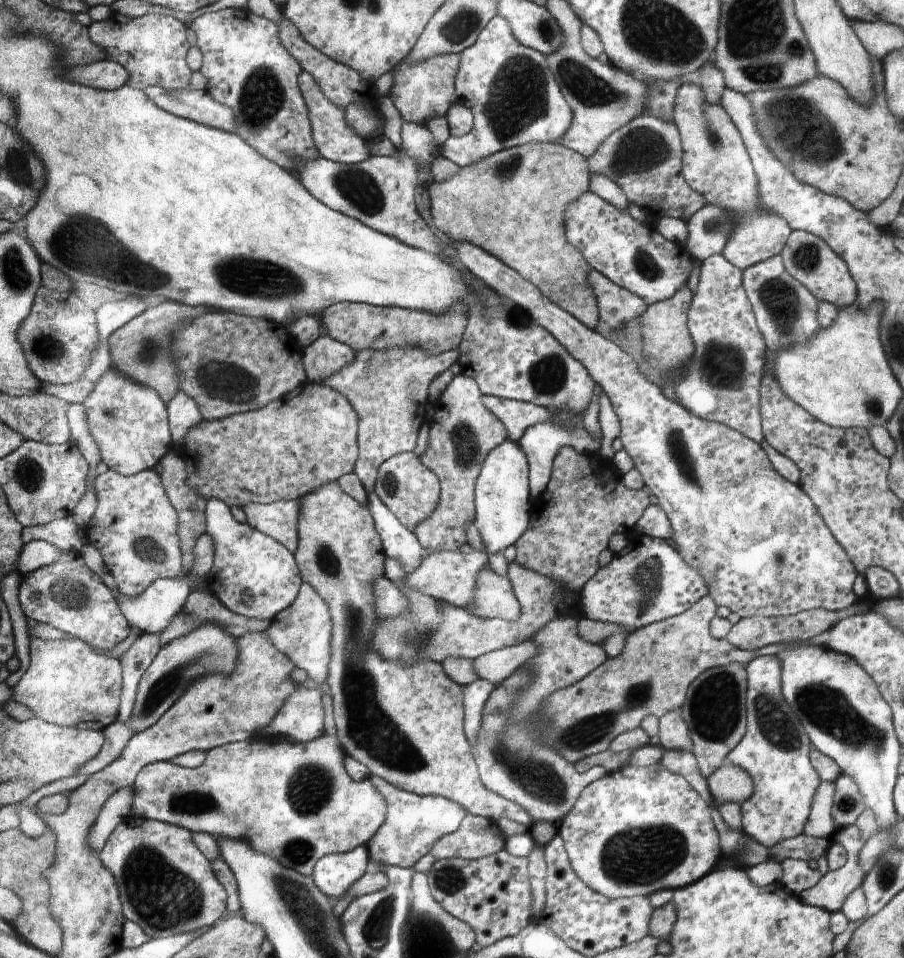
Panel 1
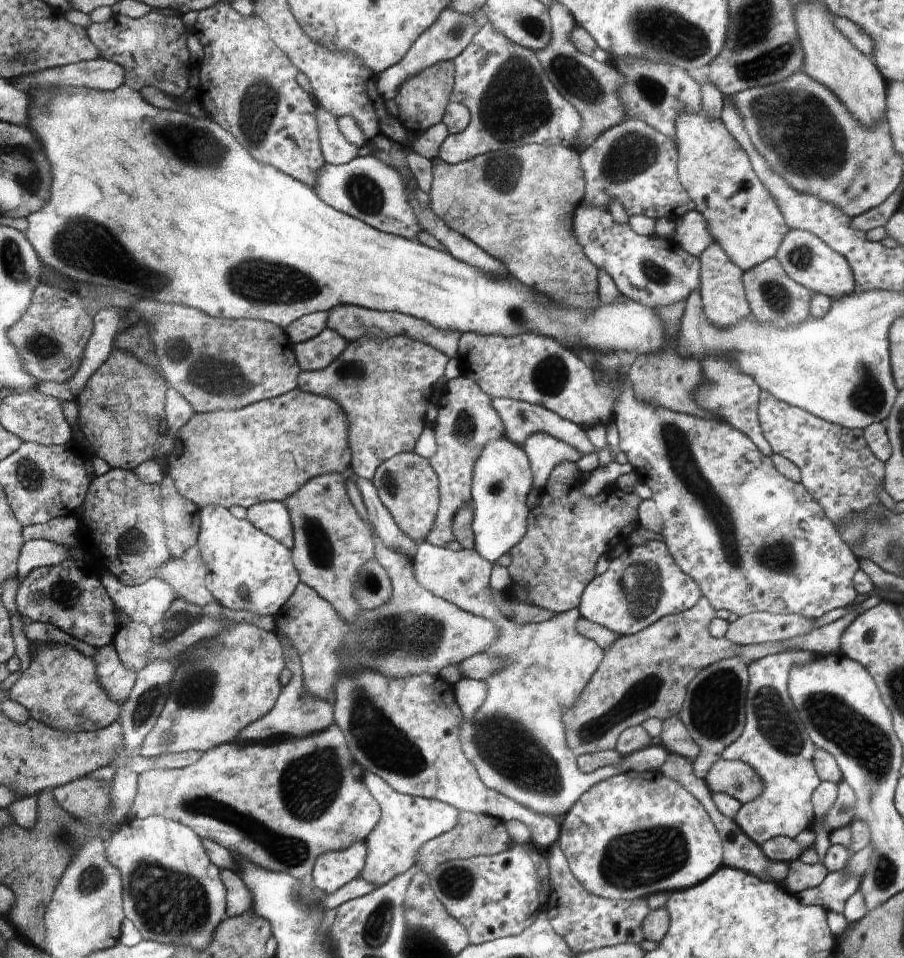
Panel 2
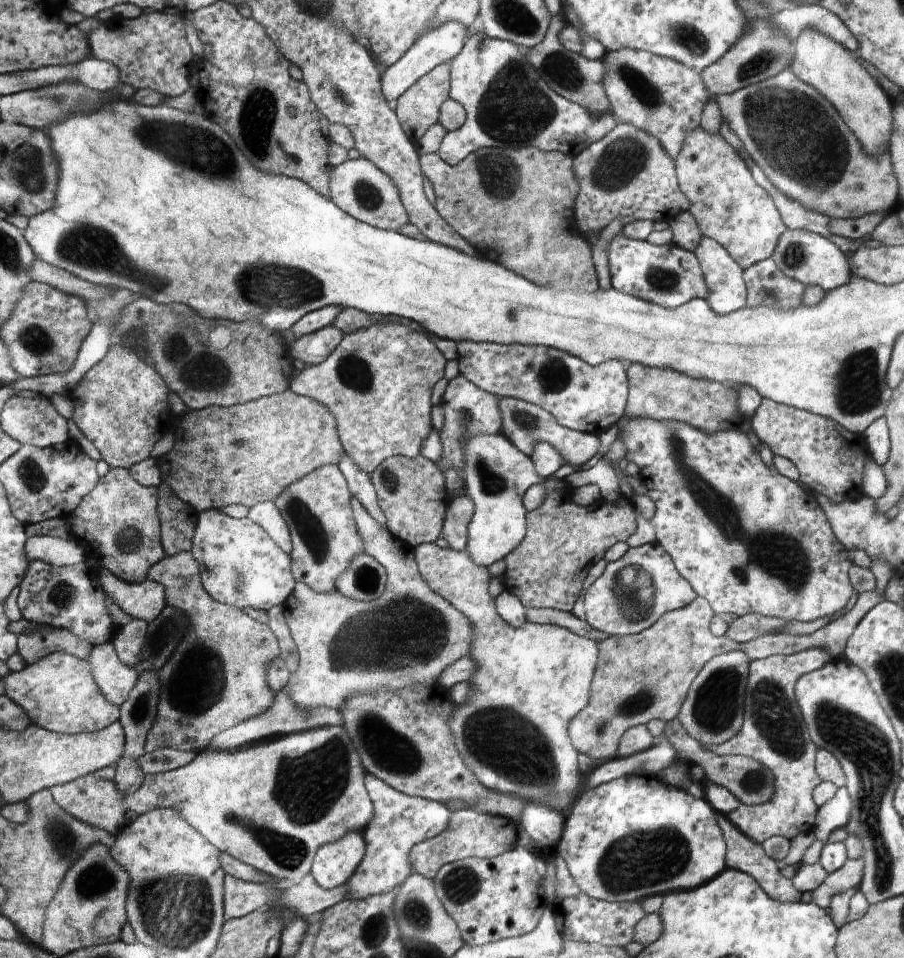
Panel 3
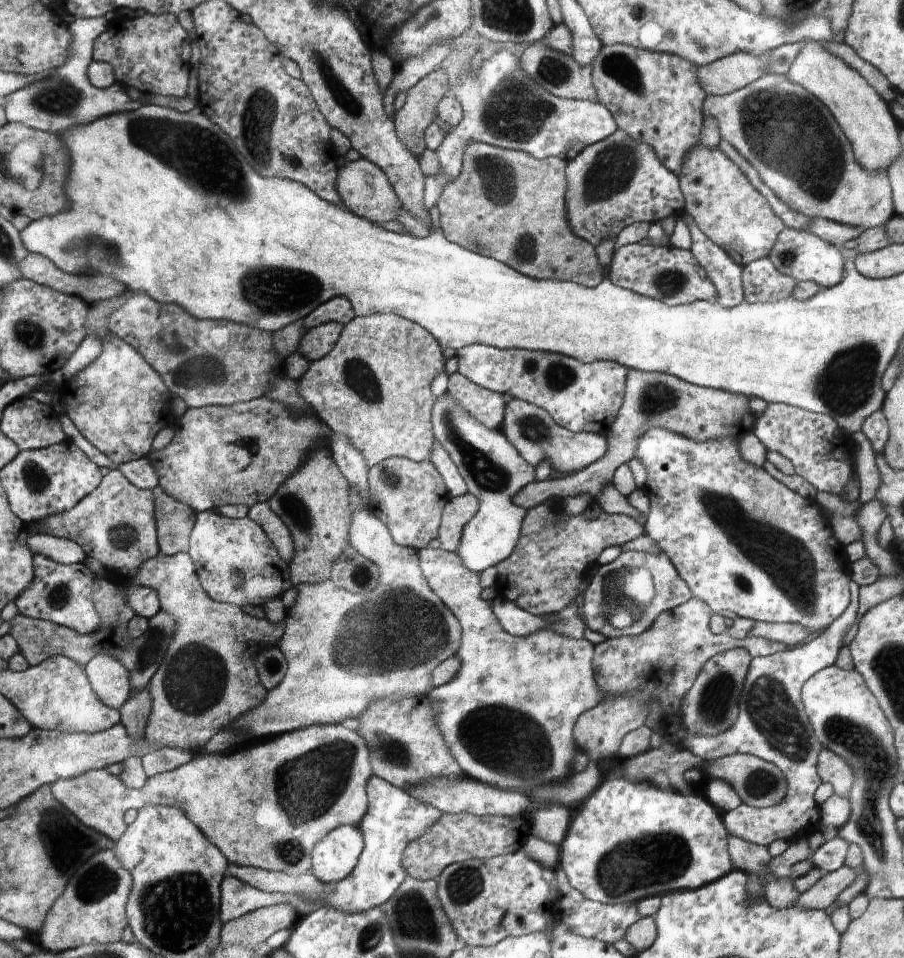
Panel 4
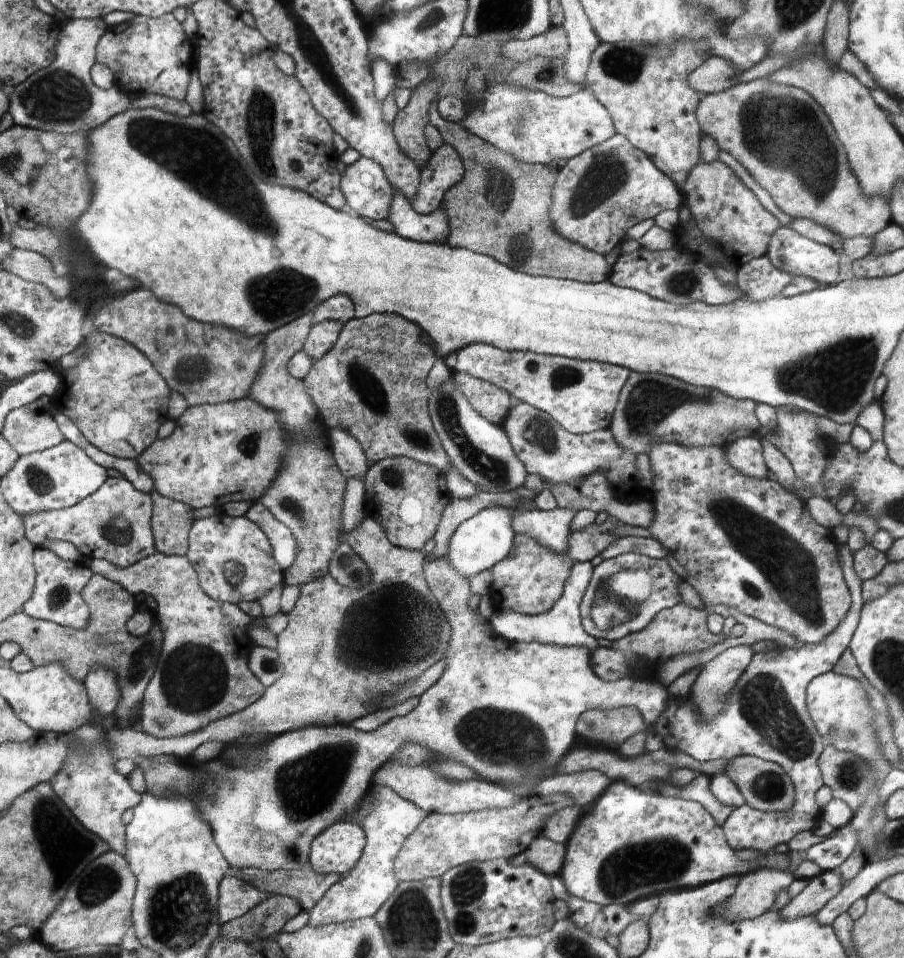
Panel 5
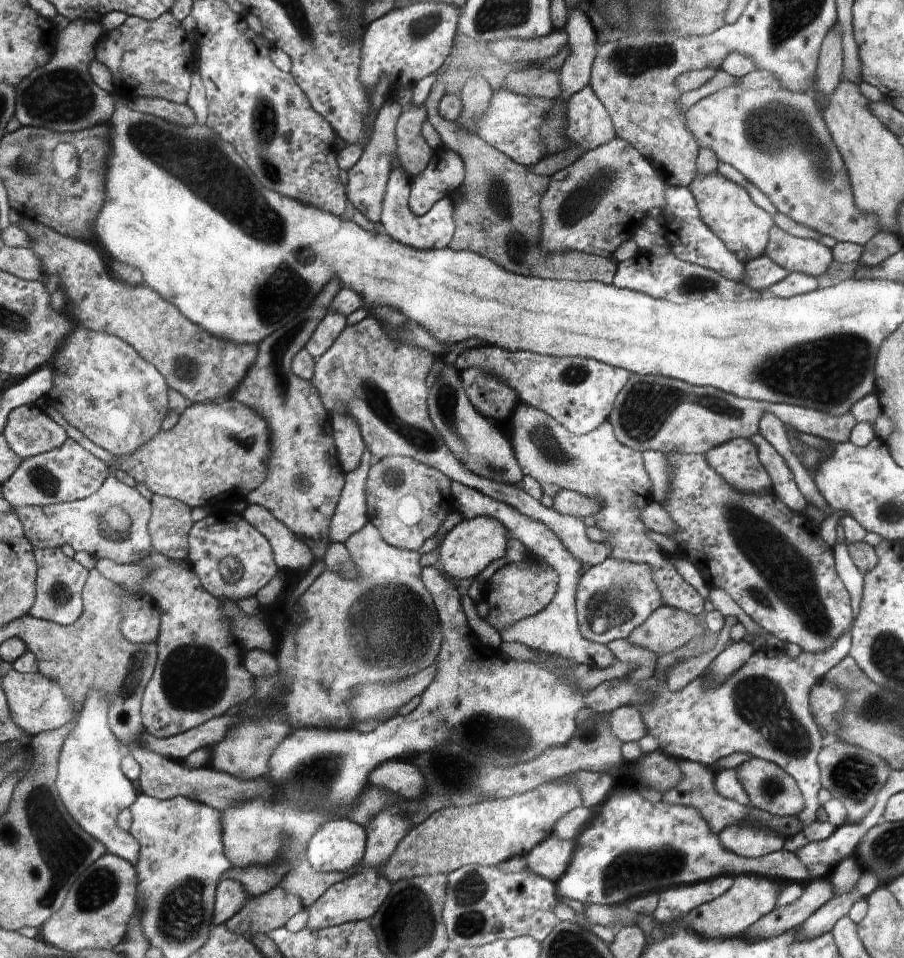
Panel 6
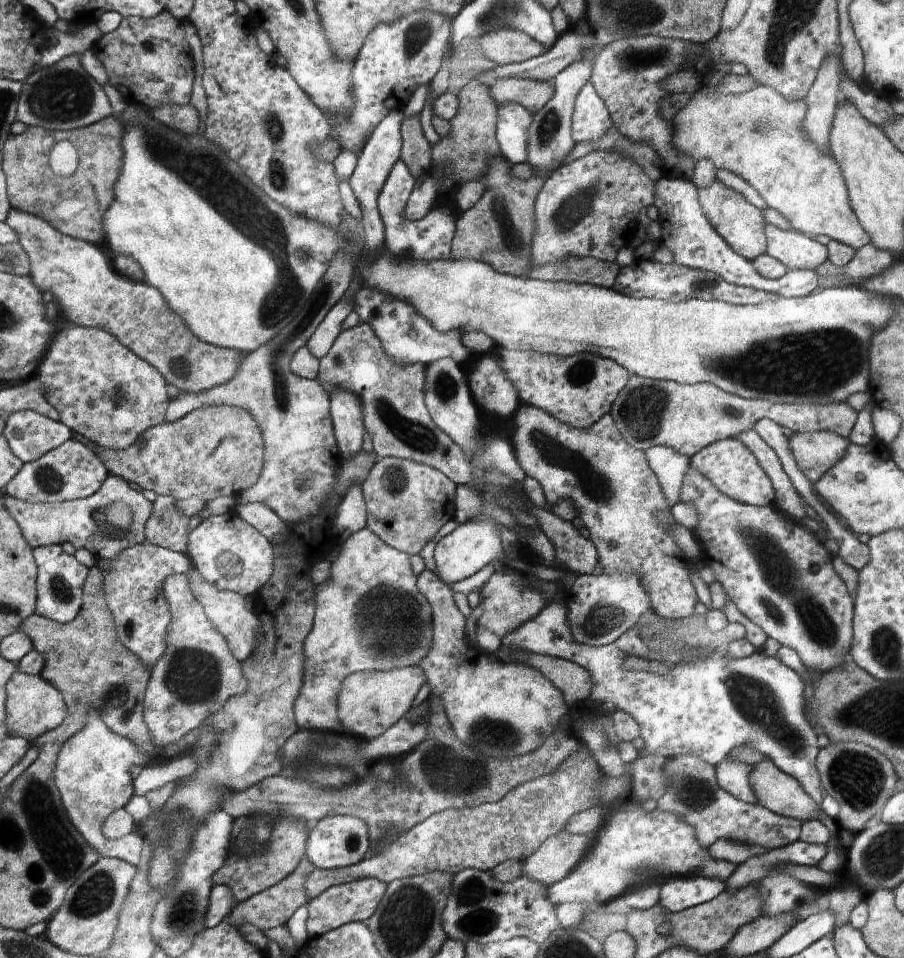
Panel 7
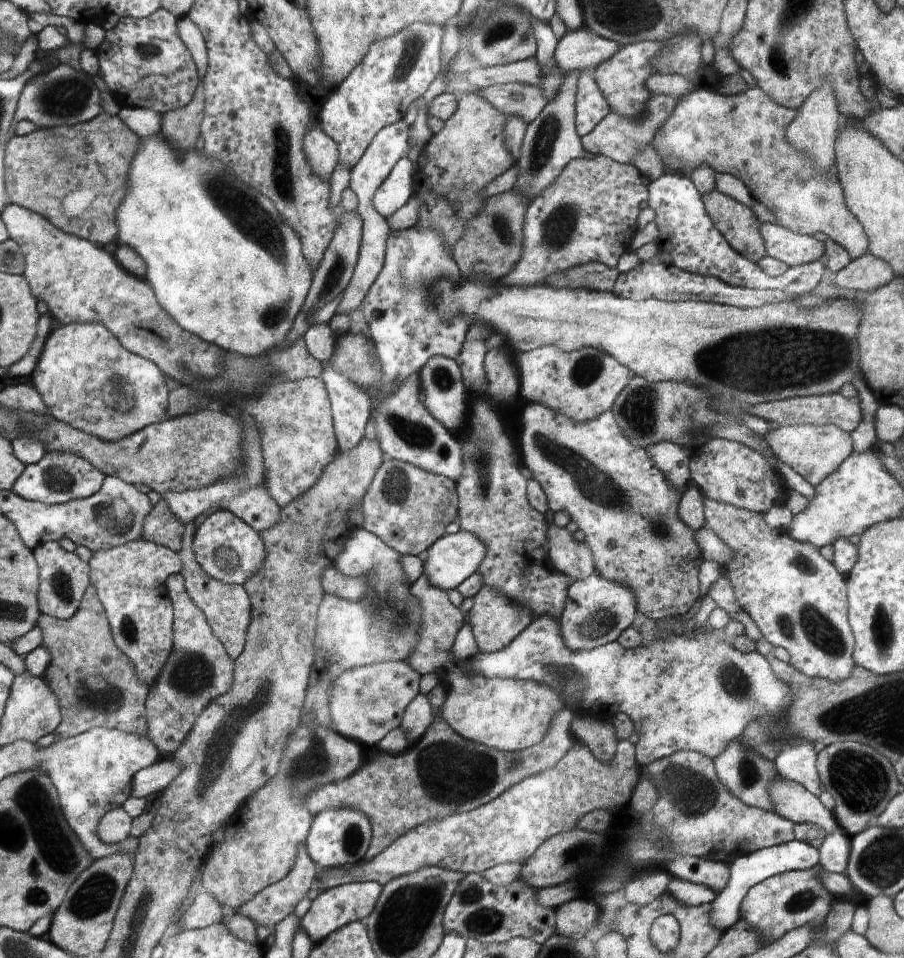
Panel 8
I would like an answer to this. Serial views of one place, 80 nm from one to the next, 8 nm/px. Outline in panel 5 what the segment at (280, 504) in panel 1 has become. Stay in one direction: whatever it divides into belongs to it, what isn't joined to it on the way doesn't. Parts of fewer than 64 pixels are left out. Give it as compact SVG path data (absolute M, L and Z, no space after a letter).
M261 501L250 504L246 518L257 523L273 545L273 554L283 569L292 568L300 552L300 544L292 531Z

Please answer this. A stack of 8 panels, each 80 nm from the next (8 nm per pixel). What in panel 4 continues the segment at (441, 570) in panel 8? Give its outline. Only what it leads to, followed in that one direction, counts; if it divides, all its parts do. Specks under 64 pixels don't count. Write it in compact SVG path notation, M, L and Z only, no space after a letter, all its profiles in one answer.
M446 392L437 398L432 408L436 439L464 478L468 493L475 495L479 501L477 514L462 532L457 554L468 571L480 574L505 561L516 549L525 517L530 510L516 506L512 498L527 484L537 481L537 472L517 448L508 442L507 436L500 429L490 429L469 416L454 401L451 393Z

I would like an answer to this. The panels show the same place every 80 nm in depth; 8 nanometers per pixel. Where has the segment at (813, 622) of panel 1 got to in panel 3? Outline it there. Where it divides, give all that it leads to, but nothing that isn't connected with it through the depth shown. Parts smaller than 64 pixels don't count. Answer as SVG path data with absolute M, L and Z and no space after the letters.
M750 614L736 618L730 624L725 636L735 642L744 643L754 638L760 638L760 636L766 636L766 634L782 633L782 630L786 630L786 626L788 626L788 622L784 622L780 618L766 618L760 614Z

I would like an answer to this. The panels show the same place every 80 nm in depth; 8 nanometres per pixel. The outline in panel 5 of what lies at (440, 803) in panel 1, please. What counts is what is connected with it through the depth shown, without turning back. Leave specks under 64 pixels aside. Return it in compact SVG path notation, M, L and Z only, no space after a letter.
M372 783L370 791L376 798L374 808L362 820L357 818L353 821L365 831L365 852L357 862L356 868L332 885L326 894L323 894L322 900L319 900L309 912L309 921L312 926L373 917L378 909L393 896L400 884L394 871L400 850L404 848L406 840L418 830L421 822L429 817L429 811L422 810L413 802L408 802L397 791L390 790L390 786L386 784Z

